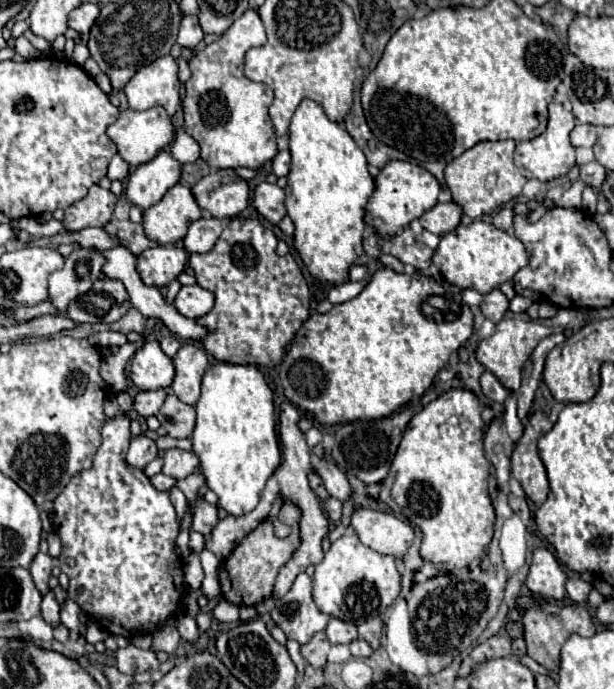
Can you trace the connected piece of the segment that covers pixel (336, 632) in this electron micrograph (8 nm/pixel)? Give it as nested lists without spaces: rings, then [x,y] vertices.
[[[331,619],[325,633],[327,633],[331,643],[351,643],[351,641],[359,639],[357,627],[353,623],[345,623],[339,619]]]

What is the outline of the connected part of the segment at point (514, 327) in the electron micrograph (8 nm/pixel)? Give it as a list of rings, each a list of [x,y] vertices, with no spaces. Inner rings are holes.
[[[559,309],[555,317],[551,319],[537,319],[533,321],[527,313],[513,313],[510,310],[505,313],[503,319],[495,325],[495,335],[481,341],[477,345],[477,361],[487,367],[499,381],[501,385],[505,385],[509,391],[517,393],[519,385],[521,385],[521,369],[525,365],[525,361],[529,359],[529,355],[533,353],[533,349],[537,347],[537,343],[553,333],[563,333],[565,329],[577,329],[583,327],[589,321],[591,311],[583,311],[583,309]]]

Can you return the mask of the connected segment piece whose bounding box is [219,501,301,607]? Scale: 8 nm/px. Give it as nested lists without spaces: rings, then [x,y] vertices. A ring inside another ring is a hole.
[[[285,501],[277,519],[287,523],[291,527],[291,535],[287,539],[277,539],[273,535],[273,523],[269,519],[261,521],[251,533],[247,533],[231,551],[231,555],[223,561],[219,569],[219,581],[221,581],[221,595],[233,605],[257,605],[263,599],[267,599],[273,593],[273,585],[277,579],[279,569],[293,557],[295,549],[299,547],[299,507],[295,507],[291,501]]]

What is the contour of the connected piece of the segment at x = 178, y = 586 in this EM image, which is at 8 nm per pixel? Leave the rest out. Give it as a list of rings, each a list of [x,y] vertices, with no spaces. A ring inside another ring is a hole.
[[[127,415],[107,419],[101,435],[103,441],[95,453],[93,467],[71,477],[67,487],[53,501],[51,519],[63,543],[61,559],[75,559],[73,567],[59,565],[61,571],[69,575],[69,597],[107,633],[133,637],[135,633],[157,629],[167,617],[179,615],[183,611],[183,597],[187,587],[183,585],[183,563],[175,553],[179,525],[169,493],[157,491],[141,469],[126,464],[125,453],[131,441]],[[77,587],[85,587],[83,593],[77,593]]]

